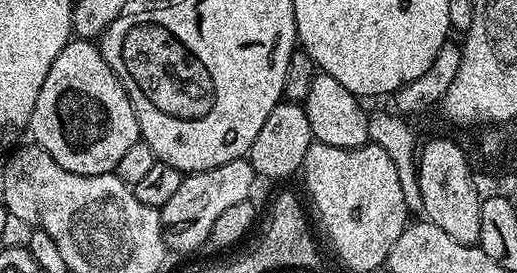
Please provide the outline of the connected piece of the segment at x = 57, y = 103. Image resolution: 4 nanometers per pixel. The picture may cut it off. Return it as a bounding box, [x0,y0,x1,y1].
[29,37,140,175]

